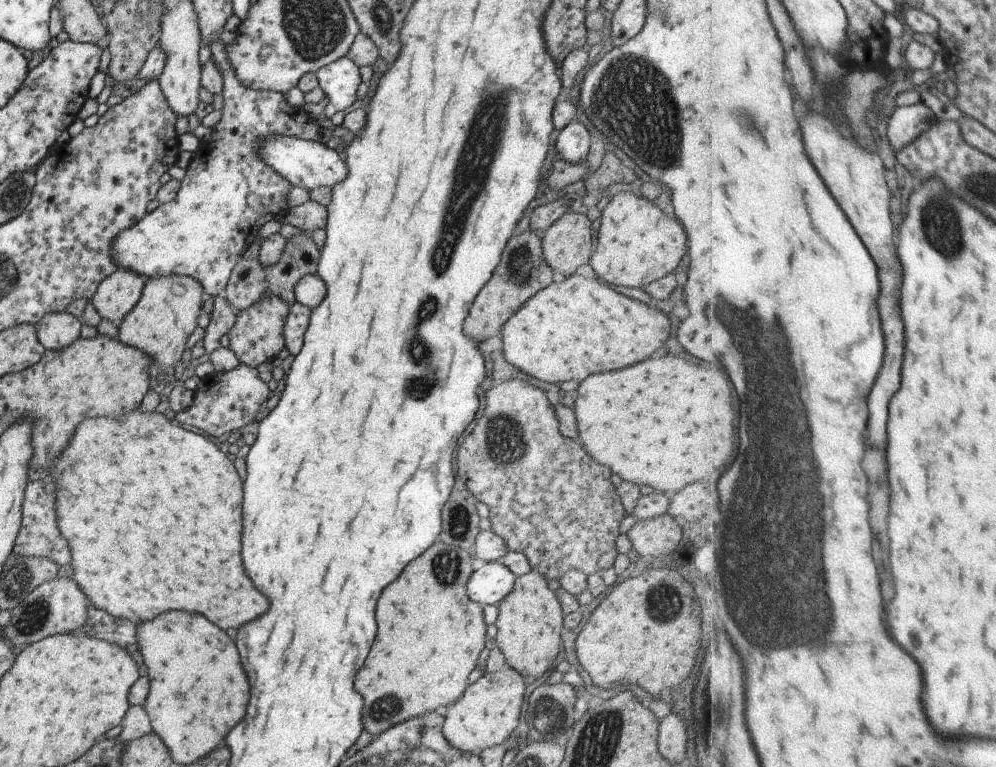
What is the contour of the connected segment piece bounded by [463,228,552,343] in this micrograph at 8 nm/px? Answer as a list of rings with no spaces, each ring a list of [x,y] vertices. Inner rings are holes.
[[[531,228],[510,237],[507,245],[503,248],[499,264],[495,266],[491,277],[486,284],[483,284],[479,294],[475,296],[473,304],[471,304],[471,309],[463,322],[465,336],[469,336],[479,343],[487,340],[489,336],[499,337],[501,326],[507,322],[507,318],[535,292],[551,284],[552,269],[543,260],[541,237],[541,234],[531,230]]]

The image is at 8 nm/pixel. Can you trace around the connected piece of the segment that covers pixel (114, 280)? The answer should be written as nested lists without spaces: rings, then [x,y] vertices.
[[[118,268],[112,274],[105,278],[90,299],[93,308],[99,314],[101,319],[117,324],[127,312],[137,304],[143,286],[144,278],[125,270]]]

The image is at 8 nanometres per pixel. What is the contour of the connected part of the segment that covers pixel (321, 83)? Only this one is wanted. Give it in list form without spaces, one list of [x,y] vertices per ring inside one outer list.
[[[343,56],[315,73],[318,88],[327,97],[327,105],[322,114],[331,117],[334,113],[349,108],[356,100],[356,90],[360,83],[358,67]]]

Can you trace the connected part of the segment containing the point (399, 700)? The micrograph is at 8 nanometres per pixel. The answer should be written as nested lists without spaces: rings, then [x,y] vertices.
[[[433,542],[419,558],[411,560],[407,568],[387,584],[377,600],[375,620],[377,638],[365,658],[363,668],[355,676],[355,692],[363,696],[363,728],[372,735],[379,735],[403,720],[417,718],[419,714],[436,711],[438,707],[456,702],[465,691],[467,676],[474,669],[487,640],[482,606],[465,596],[465,582],[471,574],[471,557],[463,549],[453,548],[443,542]]]

